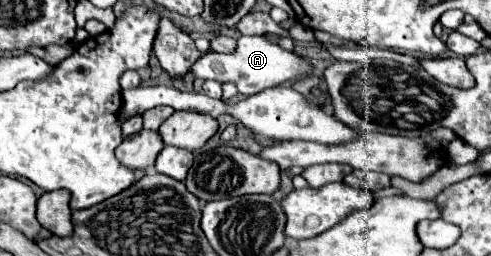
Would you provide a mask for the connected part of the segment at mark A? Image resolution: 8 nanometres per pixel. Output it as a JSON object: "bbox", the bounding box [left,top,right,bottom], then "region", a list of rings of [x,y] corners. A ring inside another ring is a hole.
{"bbox":[191,36,315,94],"region":[[[241,36],[237,42],[237,48],[231,54],[217,54],[217,52],[207,52],[203,54],[193,66],[191,74],[201,80],[217,80],[219,84],[233,82],[241,94],[257,94],[261,90],[273,88],[277,84],[289,82],[289,80],[299,80],[315,72],[315,66],[311,60],[299,56],[297,52],[289,52],[281,48],[279,44],[267,40],[265,36]]]}

